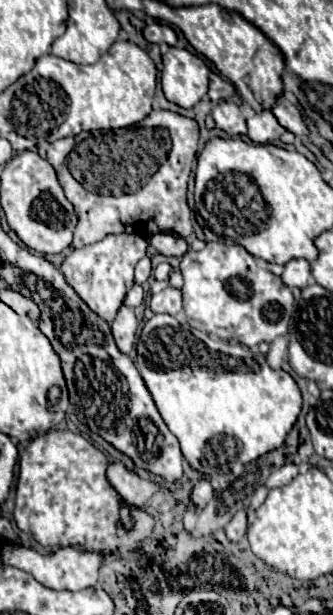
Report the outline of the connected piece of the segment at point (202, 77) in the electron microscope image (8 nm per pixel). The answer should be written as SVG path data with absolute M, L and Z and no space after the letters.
M170 47L162 59L162 91L166 99L184 109L192 109L208 93L210 67L196 53L176 47Z

